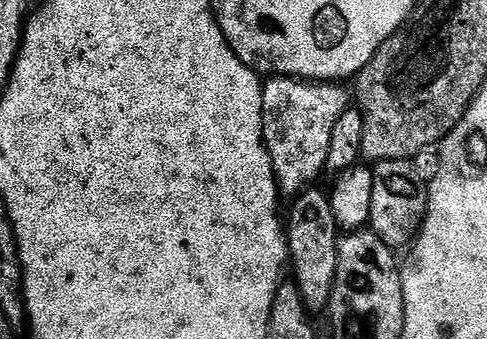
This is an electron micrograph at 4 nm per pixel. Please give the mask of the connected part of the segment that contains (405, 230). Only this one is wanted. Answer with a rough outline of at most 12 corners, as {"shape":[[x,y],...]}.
{"shape":[[409,160],[373,165],[368,228],[391,250],[413,245],[428,184]]}

